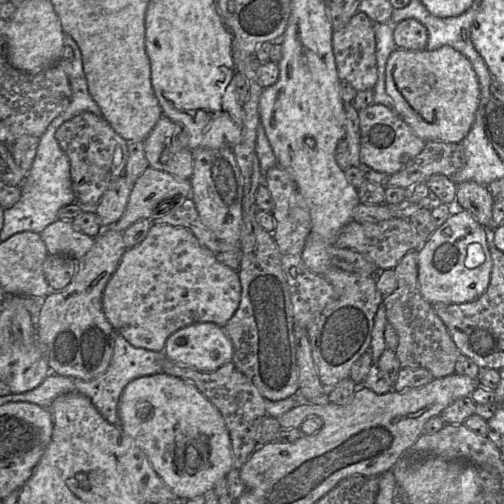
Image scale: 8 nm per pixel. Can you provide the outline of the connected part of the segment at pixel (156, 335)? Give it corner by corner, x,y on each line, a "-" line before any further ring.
153,224
148,230
146,237
136,246
126,249
121,260
105,285
102,295
102,308
105,317
113,329
122,335
132,346
144,348
151,351
162,352
167,338
178,329
199,322
211,322
224,327
227,321
236,311
241,298
241,284
237,272
219,262
214,254
207,248
200,245
194,234
182,226
169,224

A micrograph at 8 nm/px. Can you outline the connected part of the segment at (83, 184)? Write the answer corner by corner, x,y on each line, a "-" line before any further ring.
82,112
65,121
55,138
70,160
70,174
75,201
83,210
95,207
103,193
121,175
127,162
127,140
117,134
103,116

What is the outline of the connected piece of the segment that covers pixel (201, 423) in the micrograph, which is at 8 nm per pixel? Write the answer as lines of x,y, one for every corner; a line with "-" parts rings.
165,373
130,381
118,402
121,429
147,456
165,485
182,500
202,496
233,468
229,431
218,409
192,383

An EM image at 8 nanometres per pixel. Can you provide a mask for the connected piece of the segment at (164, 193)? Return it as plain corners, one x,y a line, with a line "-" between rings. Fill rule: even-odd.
148,166
142,175
134,182
126,207
119,220
109,225
100,226
99,234
106,230
124,232
134,222
150,217
161,216
190,197
190,180
180,179
169,173
156,170

